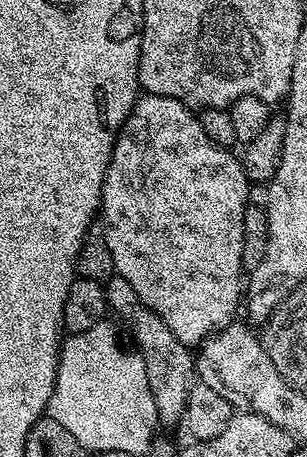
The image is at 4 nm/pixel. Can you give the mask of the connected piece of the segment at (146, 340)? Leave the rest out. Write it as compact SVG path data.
M114 275L105 285L107 307L124 320L142 323L146 318L150 321L150 330L138 330L134 334L137 351L146 364L148 385L154 396L158 423L161 427L179 425L183 412L186 411L188 394L196 381L196 358L191 347L176 339L175 333L158 316L149 311L139 301L136 290L124 277Z

